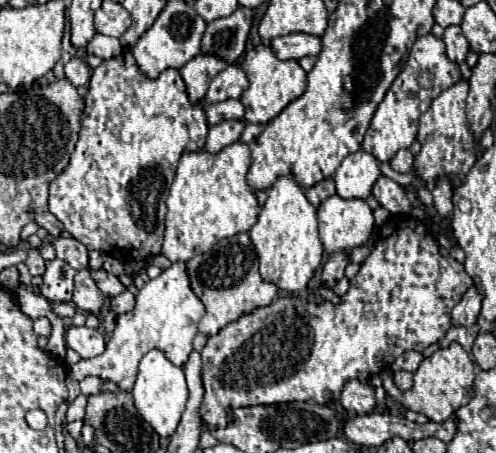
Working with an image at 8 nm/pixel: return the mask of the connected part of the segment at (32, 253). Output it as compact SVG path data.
M28 249L28 257L26 257L26 267L30 271L30 275L42 275L44 273L44 259L40 255L38 249Z

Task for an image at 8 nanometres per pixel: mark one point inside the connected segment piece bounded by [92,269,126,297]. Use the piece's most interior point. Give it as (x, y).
(110, 285)

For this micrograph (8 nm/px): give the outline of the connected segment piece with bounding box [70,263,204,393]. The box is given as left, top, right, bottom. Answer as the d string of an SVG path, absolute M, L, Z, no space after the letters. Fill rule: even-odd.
M172 263L170 269L162 271L156 279L150 279L136 295L136 307L130 313L118 315L116 329L108 339L106 351L92 359L82 359L70 369L80 369L78 377L96 375L118 385L118 391L130 393L134 387L134 377L138 373L140 359L150 349L162 349L172 365L184 367L188 355L192 353L192 339L198 333L198 321L204 315L204 305L192 293L184 263Z

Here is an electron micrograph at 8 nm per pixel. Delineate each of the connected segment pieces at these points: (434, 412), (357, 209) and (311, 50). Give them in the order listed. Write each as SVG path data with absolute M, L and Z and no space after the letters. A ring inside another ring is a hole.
M452 343L448 349L438 349L434 355L426 357L418 371L414 373L414 387L406 393L398 391L394 383L386 385L386 373L382 373L382 385L392 399L398 399L406 409L426 415L434 423L442 423L450 419L462 405L470 401L472 395L472 381L474 381L474 363L472 357L458 345Z
M338 195L328 197L318 207L320 237L324 251L346 253L348 257L356 247L366 245L374 231L374 215L366 201L340 199Z
M290 33L284 37L272 39L270 47L280 61L286 61L286 59L300 61L306 55L320 53L320 37L314 37L308 33Z

